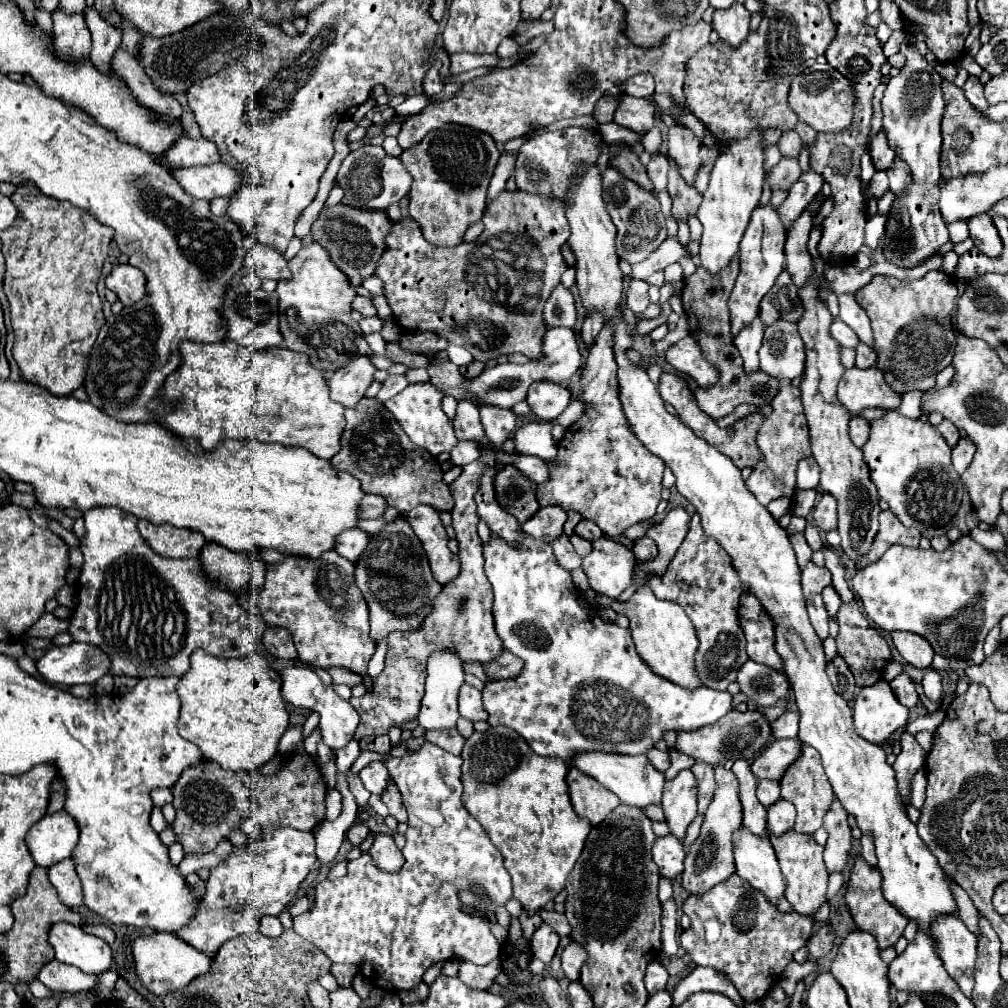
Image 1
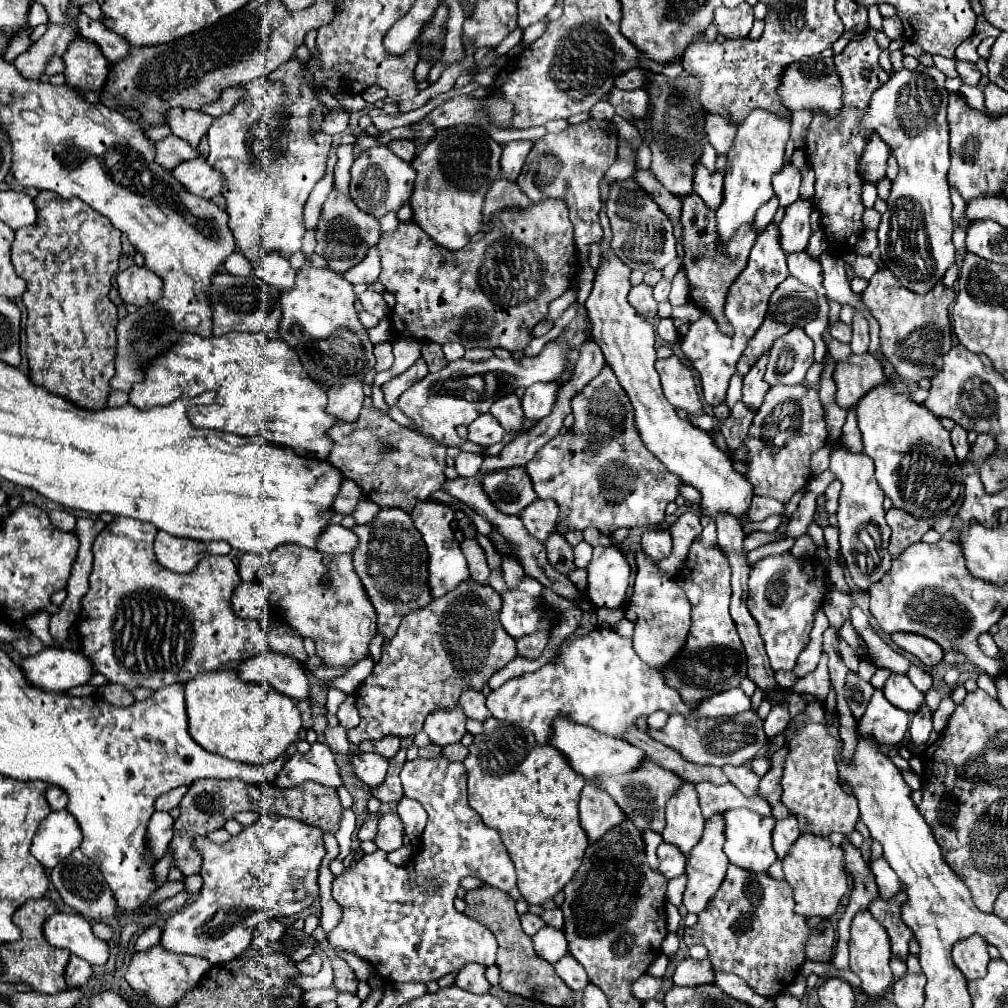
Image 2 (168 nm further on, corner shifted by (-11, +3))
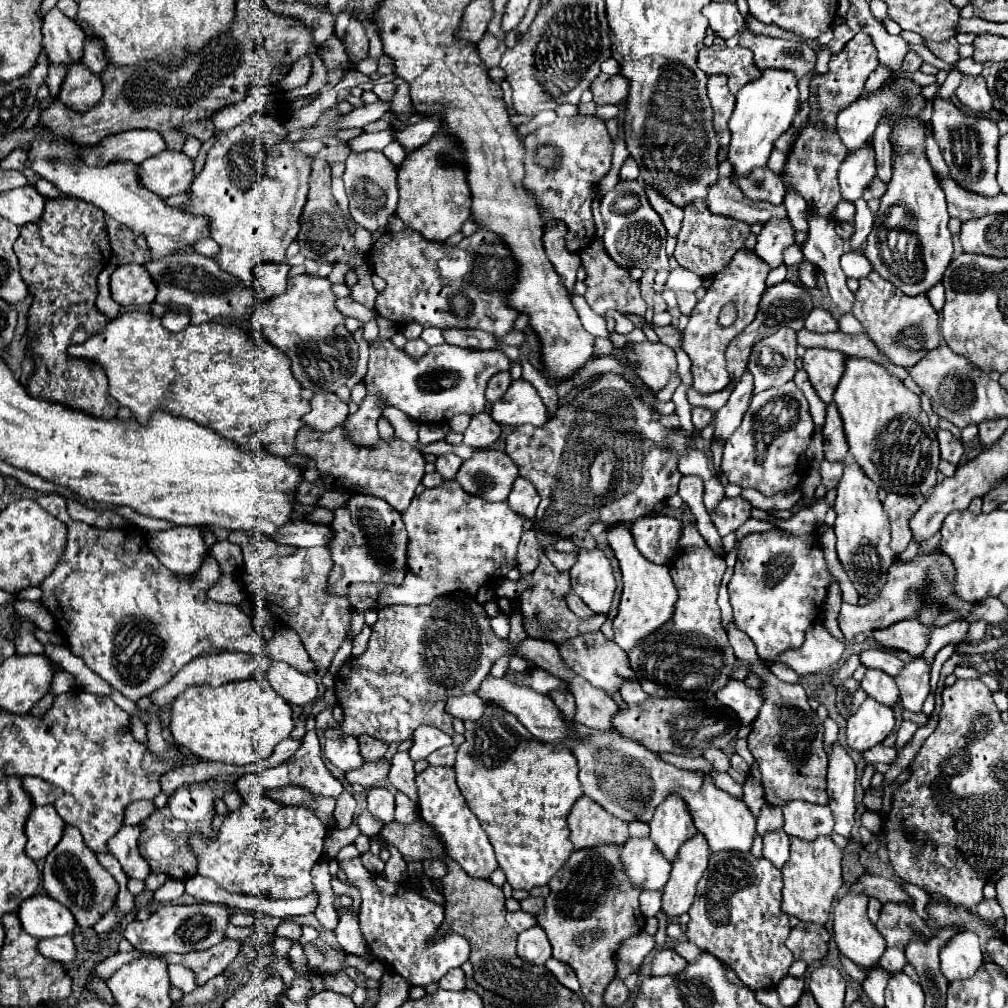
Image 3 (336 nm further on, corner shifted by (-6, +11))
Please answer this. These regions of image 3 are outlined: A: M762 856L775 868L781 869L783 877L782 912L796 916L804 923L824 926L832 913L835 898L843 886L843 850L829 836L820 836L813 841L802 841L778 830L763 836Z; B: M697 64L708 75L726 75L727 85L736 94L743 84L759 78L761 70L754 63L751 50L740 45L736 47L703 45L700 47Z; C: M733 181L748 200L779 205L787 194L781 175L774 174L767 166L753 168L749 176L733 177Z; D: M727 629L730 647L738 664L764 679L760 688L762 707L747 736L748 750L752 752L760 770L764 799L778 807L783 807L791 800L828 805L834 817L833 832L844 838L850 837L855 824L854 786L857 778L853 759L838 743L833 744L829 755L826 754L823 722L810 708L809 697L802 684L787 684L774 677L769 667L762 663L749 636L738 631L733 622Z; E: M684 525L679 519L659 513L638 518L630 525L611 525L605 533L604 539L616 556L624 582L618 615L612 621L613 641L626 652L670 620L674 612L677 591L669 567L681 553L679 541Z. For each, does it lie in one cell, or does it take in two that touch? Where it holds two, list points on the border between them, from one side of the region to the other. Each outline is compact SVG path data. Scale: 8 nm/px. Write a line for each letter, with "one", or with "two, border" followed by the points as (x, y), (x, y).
A: two, border (791, 837), (789, 839), (788, 858), (781, 868)
B: one
C: one
D: two, border (829, 755), (826, 770), (827, 804)
E: two, border (630, 525), (630, 533), (637, 550), (650, 562), (668, 567)

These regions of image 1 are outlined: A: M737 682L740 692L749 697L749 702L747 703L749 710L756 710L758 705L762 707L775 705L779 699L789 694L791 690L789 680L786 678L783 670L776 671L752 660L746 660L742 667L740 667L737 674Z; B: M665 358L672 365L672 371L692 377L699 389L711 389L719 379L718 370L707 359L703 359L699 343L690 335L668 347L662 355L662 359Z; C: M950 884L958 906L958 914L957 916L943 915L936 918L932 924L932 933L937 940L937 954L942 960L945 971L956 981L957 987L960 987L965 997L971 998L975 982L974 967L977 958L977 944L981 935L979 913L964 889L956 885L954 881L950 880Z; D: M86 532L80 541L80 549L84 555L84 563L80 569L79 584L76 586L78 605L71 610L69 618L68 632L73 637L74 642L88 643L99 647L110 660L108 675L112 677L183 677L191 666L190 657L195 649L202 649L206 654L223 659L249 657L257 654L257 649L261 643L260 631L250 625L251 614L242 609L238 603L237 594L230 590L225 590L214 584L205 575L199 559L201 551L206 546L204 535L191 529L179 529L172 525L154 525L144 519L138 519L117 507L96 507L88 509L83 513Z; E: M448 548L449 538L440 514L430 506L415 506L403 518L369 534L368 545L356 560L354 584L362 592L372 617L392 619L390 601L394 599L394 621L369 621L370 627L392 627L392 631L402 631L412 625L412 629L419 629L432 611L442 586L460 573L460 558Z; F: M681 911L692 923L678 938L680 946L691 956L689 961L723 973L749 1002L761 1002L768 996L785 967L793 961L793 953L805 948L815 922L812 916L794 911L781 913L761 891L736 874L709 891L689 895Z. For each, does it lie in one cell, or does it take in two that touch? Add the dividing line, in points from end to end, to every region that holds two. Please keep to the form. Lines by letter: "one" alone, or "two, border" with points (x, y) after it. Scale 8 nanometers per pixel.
A: one
B: one
C: two, border (957, 916), (966, 927), (977, 938)
D: two, border (139, 519), (136, 522), (137, 531), (141, 538), (157, 554), (162, 557), (198, 557)
E: two, border (402, 518), (421, 543), (431, 574), (443, 585)
F: one

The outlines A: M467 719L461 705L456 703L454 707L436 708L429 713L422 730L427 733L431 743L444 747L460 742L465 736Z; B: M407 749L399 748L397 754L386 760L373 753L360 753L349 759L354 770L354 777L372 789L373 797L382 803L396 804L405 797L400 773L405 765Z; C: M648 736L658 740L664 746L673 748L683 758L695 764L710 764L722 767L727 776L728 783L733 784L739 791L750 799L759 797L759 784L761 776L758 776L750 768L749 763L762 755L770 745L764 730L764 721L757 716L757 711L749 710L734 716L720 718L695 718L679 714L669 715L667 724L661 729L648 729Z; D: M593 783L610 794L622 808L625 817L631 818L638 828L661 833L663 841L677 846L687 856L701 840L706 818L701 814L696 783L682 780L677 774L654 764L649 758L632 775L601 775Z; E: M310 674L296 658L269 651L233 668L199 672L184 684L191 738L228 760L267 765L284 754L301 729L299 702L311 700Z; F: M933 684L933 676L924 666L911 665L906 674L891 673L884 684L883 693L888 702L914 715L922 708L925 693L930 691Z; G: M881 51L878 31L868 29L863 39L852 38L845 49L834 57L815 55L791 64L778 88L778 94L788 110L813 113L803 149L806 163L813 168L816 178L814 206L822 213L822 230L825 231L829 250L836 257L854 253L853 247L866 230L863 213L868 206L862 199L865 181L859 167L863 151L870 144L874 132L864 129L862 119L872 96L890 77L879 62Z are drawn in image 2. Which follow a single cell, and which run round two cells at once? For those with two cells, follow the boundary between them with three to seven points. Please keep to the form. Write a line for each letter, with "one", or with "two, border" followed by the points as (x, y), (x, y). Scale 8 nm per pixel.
A: one
B: two, border (389, 760), (385, 778), (377, 787), (372, 789)
C: two, border (748, 764), (726, 764), (721, 766)
D: two, border (684, 781), (665, 803), (665, 825), (661, 833)
E: two, border (235, 667), (242, 679), (266, 683), (285, 693), (298, 703)
F: two, border (905, 675), (914, 684), (924, 693)
G: two, border (833, 57), (836, 72), (842, 83), (841, 110), (833, 118), (822, 112), (813, 115)

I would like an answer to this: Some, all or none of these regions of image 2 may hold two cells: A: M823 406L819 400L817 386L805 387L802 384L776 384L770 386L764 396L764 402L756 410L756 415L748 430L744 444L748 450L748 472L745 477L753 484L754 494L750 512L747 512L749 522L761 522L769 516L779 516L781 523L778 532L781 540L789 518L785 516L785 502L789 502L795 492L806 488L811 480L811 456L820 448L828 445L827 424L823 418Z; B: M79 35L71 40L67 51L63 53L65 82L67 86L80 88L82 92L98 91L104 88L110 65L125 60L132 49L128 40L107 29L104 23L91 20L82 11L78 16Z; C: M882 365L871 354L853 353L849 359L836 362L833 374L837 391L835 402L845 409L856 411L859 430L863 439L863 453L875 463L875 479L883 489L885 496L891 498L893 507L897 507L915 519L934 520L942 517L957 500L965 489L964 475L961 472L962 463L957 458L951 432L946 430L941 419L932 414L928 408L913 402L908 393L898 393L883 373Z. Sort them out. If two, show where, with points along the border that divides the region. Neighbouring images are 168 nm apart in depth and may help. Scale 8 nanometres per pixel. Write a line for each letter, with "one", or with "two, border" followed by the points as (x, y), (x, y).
A: two, border (756, 495), (767, 495), (784, 502)
B: two, border (79, 35), (93, 41), (110, 64)
C: two, border (887, 381), (884, 381), (877, 387), (873, 387), (855, 407)

